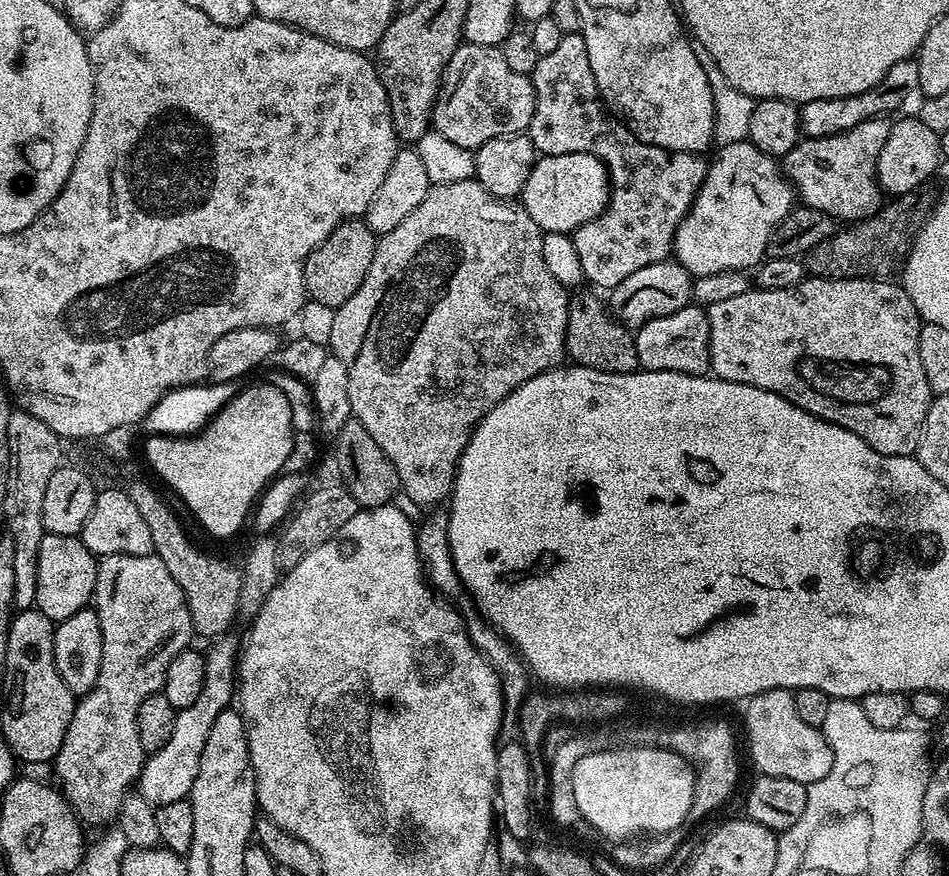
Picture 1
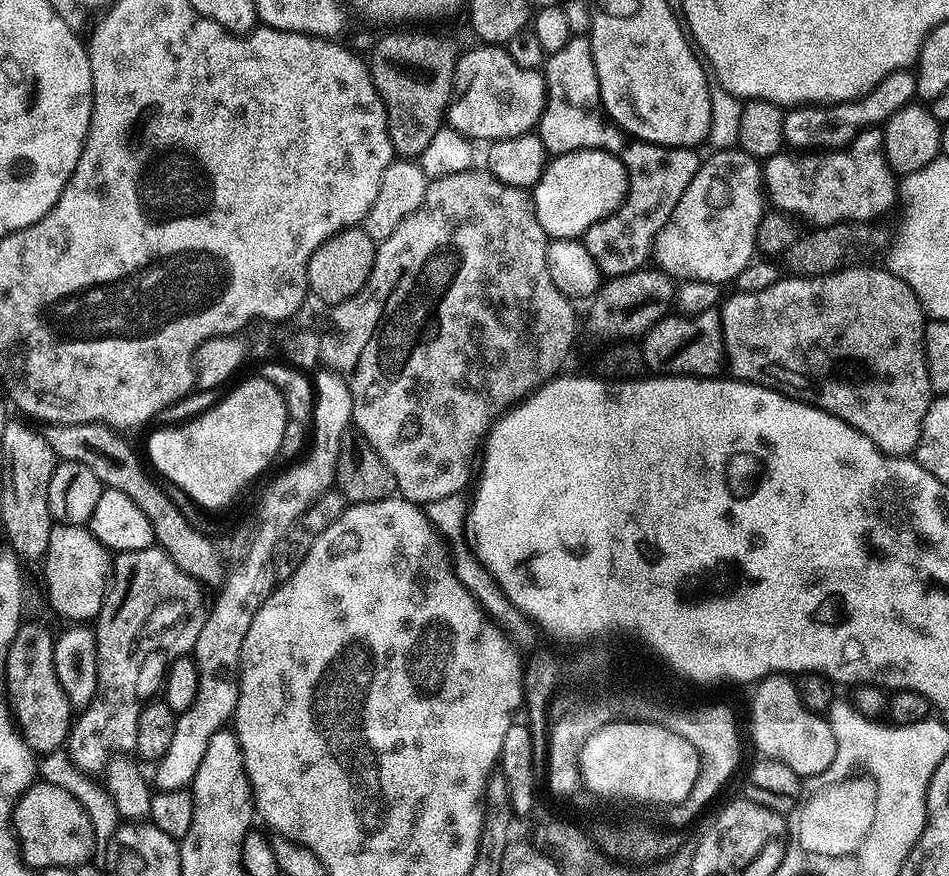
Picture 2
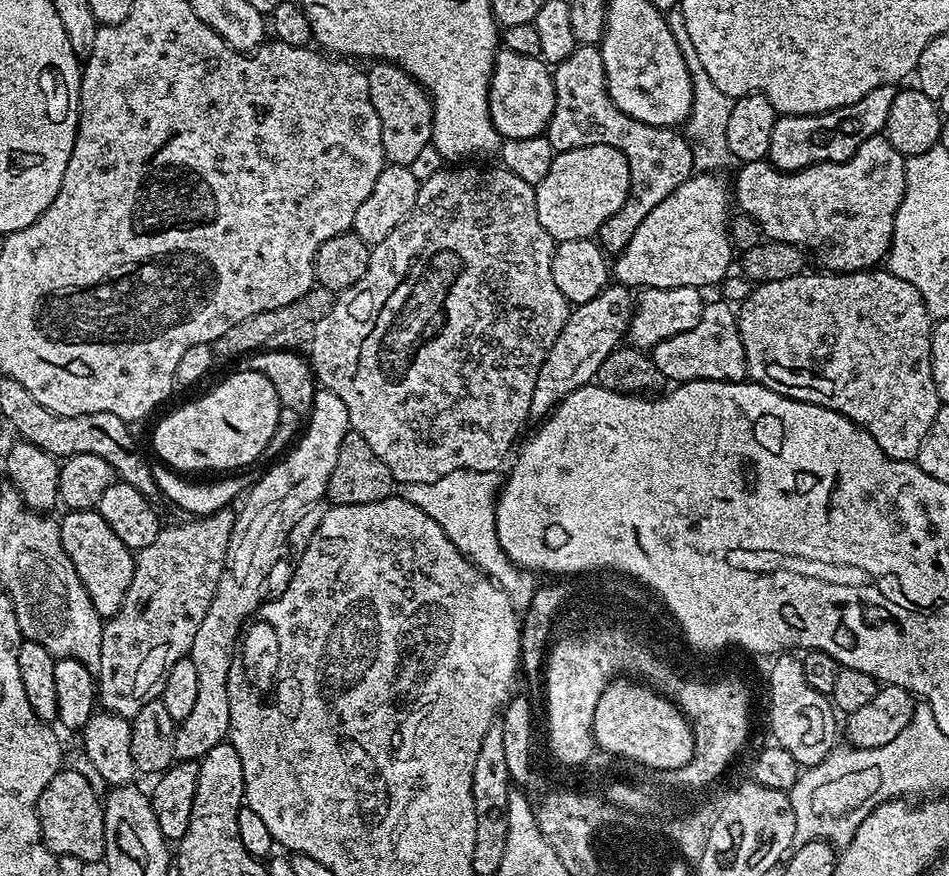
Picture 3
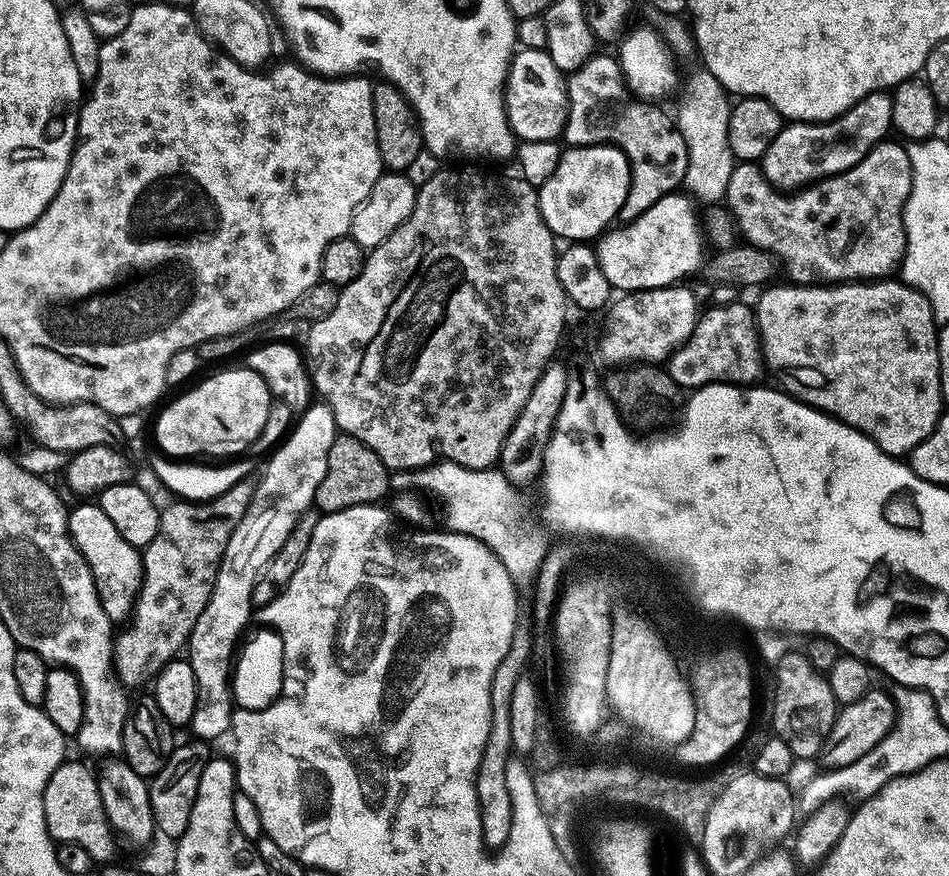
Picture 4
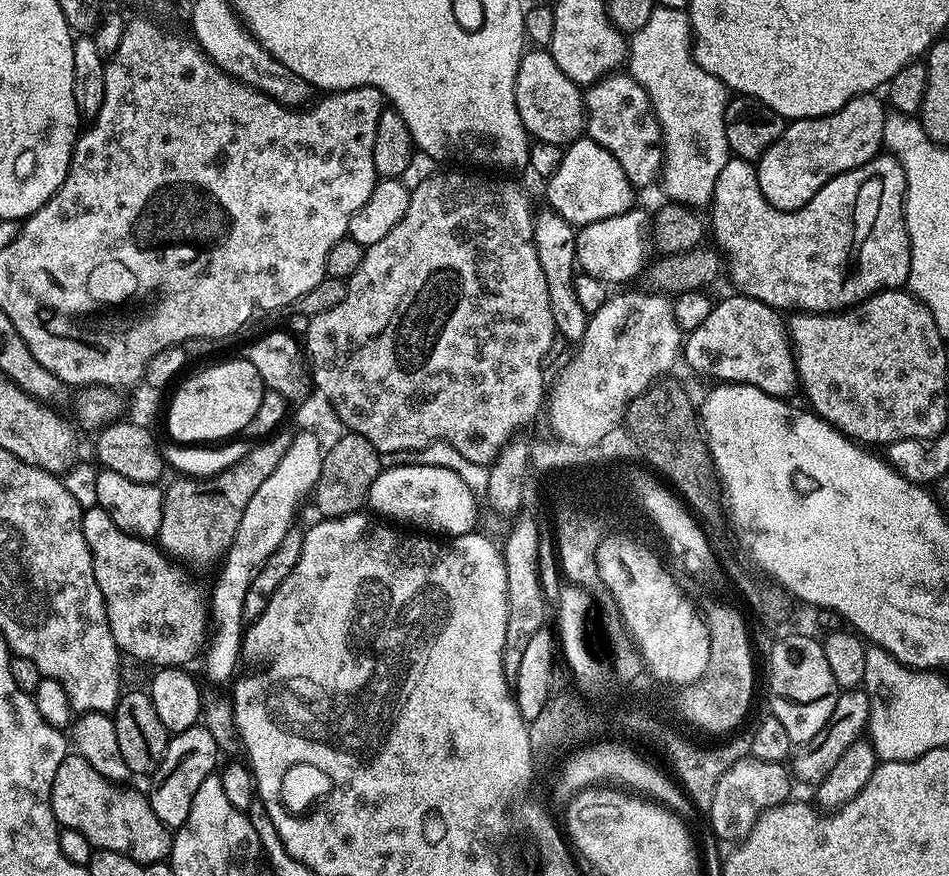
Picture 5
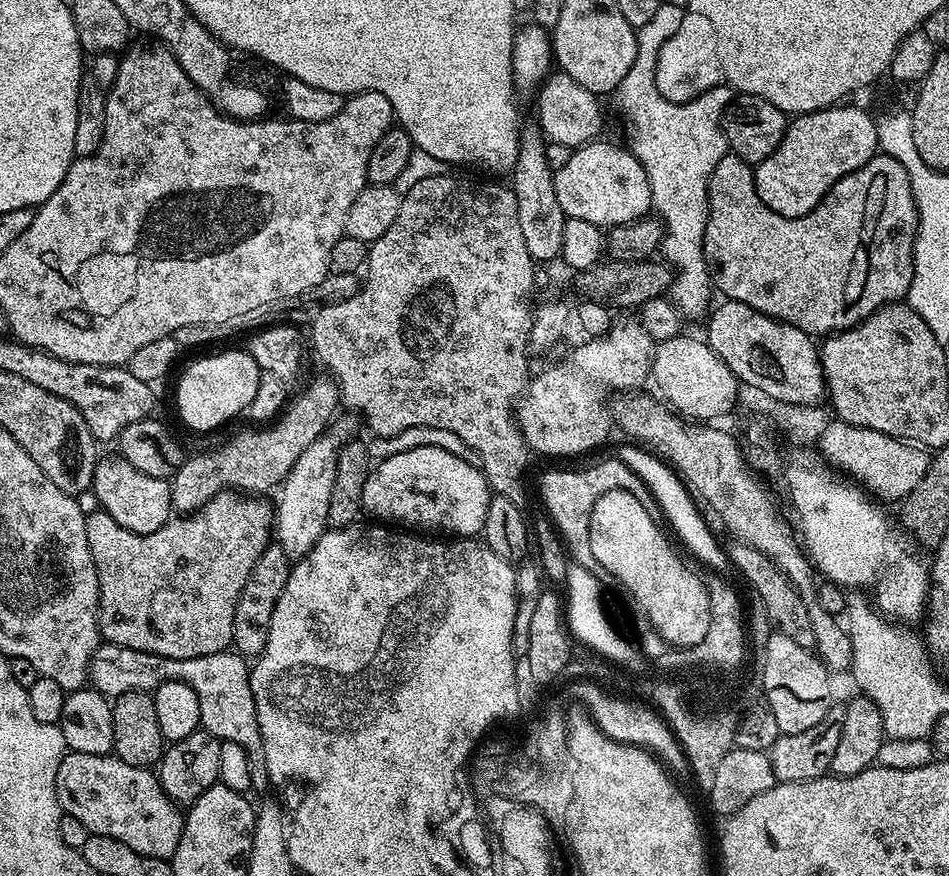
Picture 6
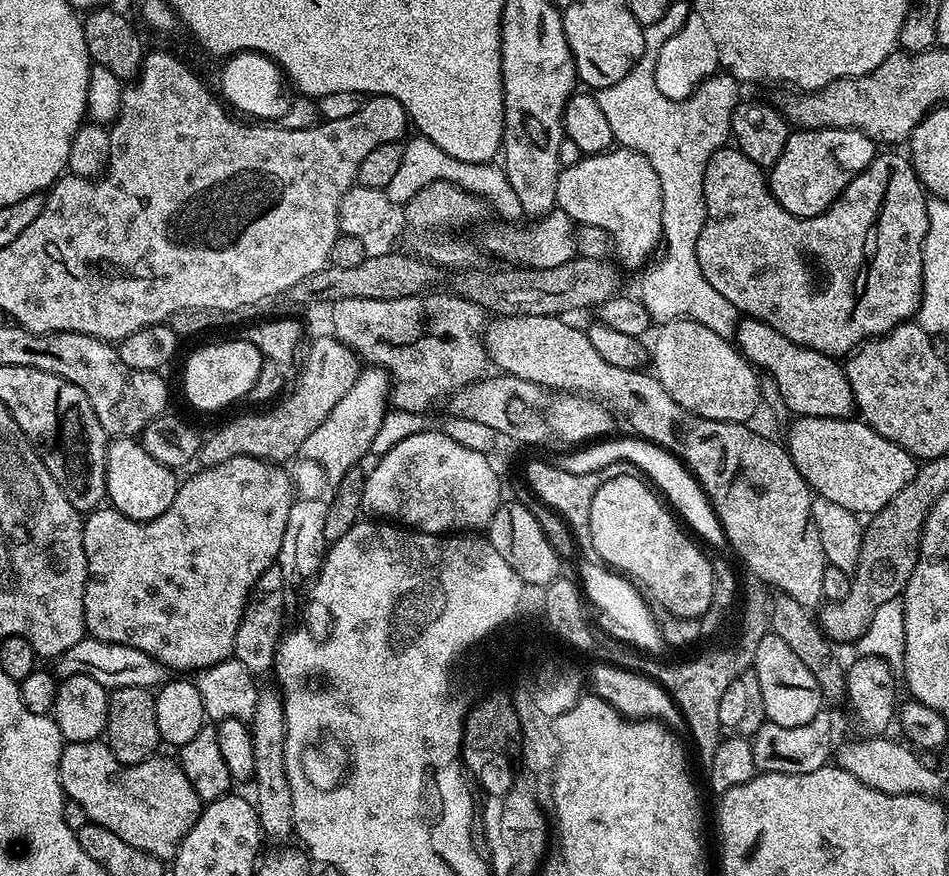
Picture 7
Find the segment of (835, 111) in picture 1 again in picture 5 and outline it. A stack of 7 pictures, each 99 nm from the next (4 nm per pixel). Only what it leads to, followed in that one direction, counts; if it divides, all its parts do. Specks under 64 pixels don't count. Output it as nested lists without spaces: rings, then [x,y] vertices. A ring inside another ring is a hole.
[[[876,94],[855,96],[842,106],[842,110],[829,116],[791,121],[778,142],[755,161],[758,186],[766,202],[783,212],[793,212],[806,206],[806,202],[810,202],[830,178],[874,159],[884,142],[886,115],[885,101],[878,97]]]

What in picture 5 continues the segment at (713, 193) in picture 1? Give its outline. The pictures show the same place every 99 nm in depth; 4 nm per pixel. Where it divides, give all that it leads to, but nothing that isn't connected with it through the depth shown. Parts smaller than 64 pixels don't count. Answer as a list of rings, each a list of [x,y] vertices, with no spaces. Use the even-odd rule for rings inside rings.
[[[629,210],[614,218],[590,222],[576,232],[576,262],[583,275],[598,278],[608,286],[624,286],[627,280],[635,276],[637,279],[643,273],[649,259],[650,216],[636,211]]]

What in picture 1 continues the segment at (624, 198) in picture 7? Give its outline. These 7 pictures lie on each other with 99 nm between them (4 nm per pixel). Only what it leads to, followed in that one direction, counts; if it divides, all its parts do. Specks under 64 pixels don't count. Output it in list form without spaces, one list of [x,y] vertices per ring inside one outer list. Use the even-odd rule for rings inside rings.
[[[590,154],[540,156],[526,178],[522,206],[534,218],[541,233],[575,232],[578,226],[593,220],[608,205],[608,169]]]

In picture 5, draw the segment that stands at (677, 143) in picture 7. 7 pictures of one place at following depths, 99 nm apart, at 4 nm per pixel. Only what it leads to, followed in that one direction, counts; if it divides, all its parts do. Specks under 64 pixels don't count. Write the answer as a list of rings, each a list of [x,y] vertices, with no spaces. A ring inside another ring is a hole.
[[[681,15],[680,25],[669,32],[653,30],[653,25],[647,24],[631,33],[626,68],[650,98],[660,129],[664,131],[662,185],[667,199],[704,210],[711,205],[718,174],[722,174],[722,166],[730,159],[724,129],[730,89],[697,57],[696,60],[692,57],[694,33],[689,16]]]

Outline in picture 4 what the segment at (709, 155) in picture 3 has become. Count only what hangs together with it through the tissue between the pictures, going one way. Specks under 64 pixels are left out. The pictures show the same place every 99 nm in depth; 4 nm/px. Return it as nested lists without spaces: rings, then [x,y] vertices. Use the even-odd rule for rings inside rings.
[[[706,70],[699,71],[689,78],[684,88],[685,94],[680,109],[674,112],[674,119],[676,129],[682,134],[688,151],[683,187],[689,197],[697,201],[700,199],[700,204],[705,206],[719,204],[724,200],[726,186],[730,186],[730,174],[738,161],[730,150],[728,137],[733,101],[718,82],[718,78],[714,78],[714,74]]]

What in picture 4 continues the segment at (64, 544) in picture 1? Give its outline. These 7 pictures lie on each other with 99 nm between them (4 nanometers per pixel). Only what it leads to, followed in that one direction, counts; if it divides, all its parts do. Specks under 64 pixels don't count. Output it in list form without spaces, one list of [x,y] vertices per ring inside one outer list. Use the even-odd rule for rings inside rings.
[[[80,502],[76,509],[73,507],[69,511],[68,532],[72,535],[74,546],[82,554],[86,566],[90,566],[90,574],[94,578],[98,598],[102,602],[102,610],[106,610],[106,614],[113,622],[127,621],[136,607],[136,598],[140,595],[141,584],[144,583],[144,562],[141,549],[130,546],[130,542],[126,542],[126,538],[122,538],[122,534],[118,534],[114,522],[110,522],[110,518],[106,518],[99,503],[84,503],[88,502]]]

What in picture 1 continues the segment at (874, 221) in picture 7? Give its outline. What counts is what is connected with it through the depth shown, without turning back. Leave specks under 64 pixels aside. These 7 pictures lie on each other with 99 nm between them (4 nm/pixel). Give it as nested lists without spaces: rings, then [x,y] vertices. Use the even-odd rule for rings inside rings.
[[[874,116],[833,136],[801,139],[782,157],[783,175],[794,185],[799,203],[805,208],[825,212],[840,222],[862,221],[879,211],[882,189],[876,180],[876,167],[878,154],[882,154],[891,129],[892,124],[885,117]]]

